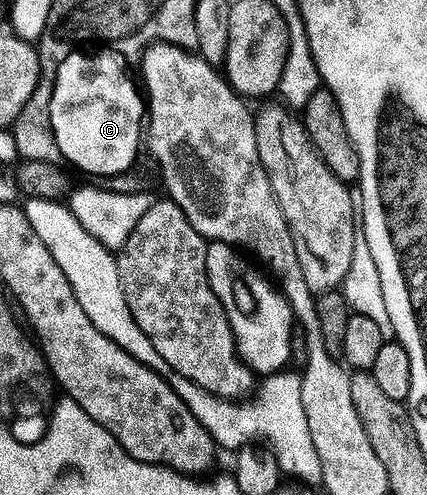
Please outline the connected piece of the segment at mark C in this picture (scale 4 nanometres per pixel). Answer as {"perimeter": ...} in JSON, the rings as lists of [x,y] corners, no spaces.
{"perimeter":[[[104,49],[89,55],[87,52],[71,54],[60,63],[53,82],[51,121],[55,139],[63,158],[82,172],[111,179],[129,174],[144,145],[146,129],[146,103],[139,88],[128,75],[127,58],[116,49]]]}

